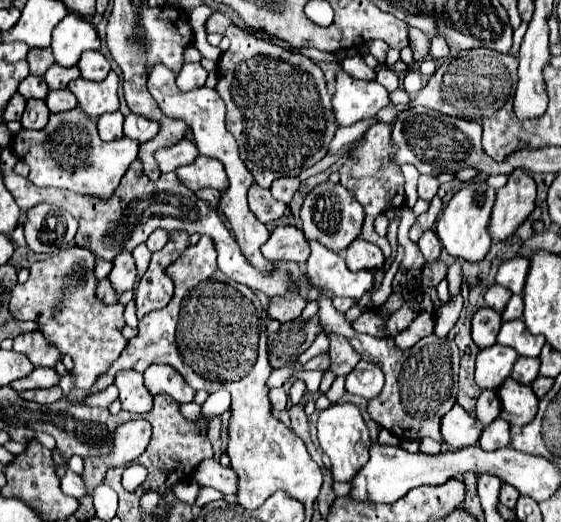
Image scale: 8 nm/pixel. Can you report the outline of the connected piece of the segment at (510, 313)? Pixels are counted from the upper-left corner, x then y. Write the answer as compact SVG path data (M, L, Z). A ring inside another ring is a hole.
M513 295L507 303L507 309L501 313L503 321L511 321L511 319L519 319L523 315L523 297L521 295Z

